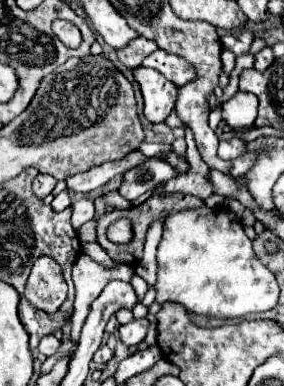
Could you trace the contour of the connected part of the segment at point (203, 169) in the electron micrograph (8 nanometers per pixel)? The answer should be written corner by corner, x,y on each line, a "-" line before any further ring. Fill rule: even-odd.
186,130
186,144
188,144
186,160
188,160
190,168
186,174
180,174
174,180
170,180
162,194
184,192
184,194
194,194
194,196
206,200
214,194
214,184
210,180
210,168
208,168
208,164
204,164
202,156
198,154
190,130

